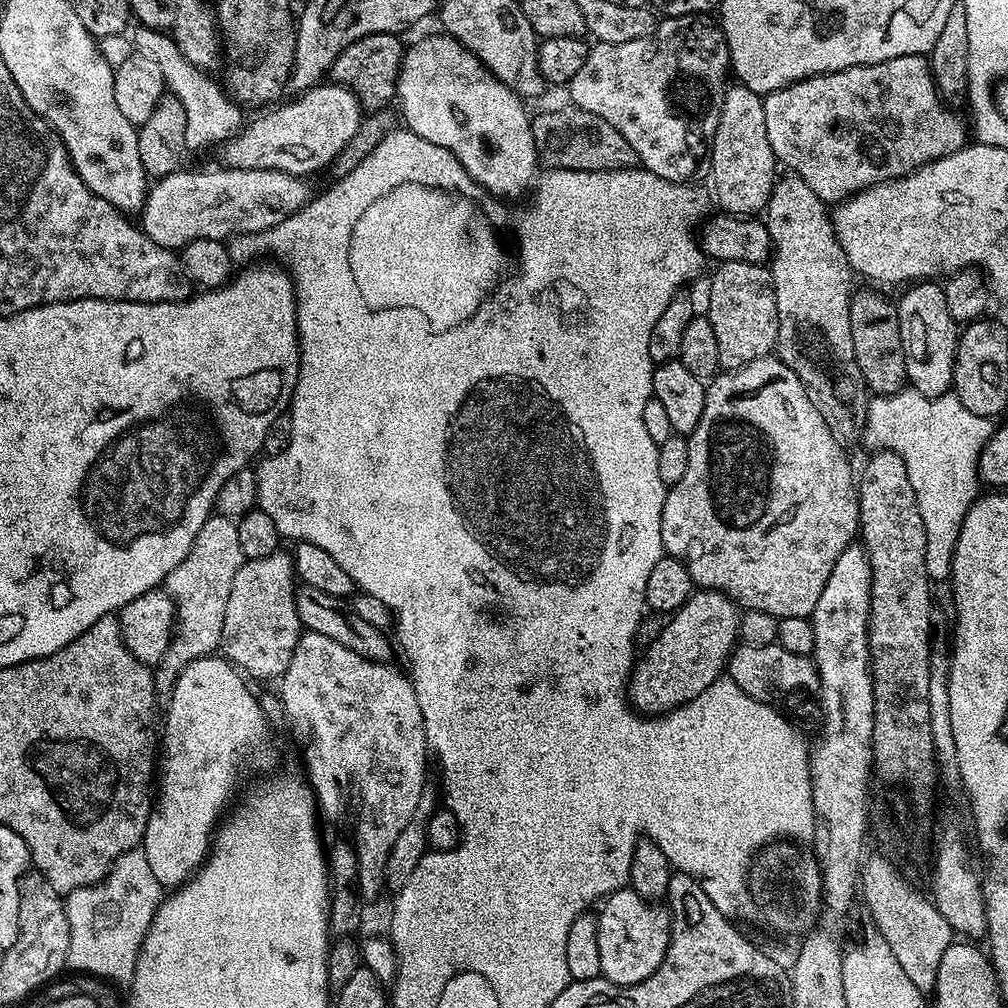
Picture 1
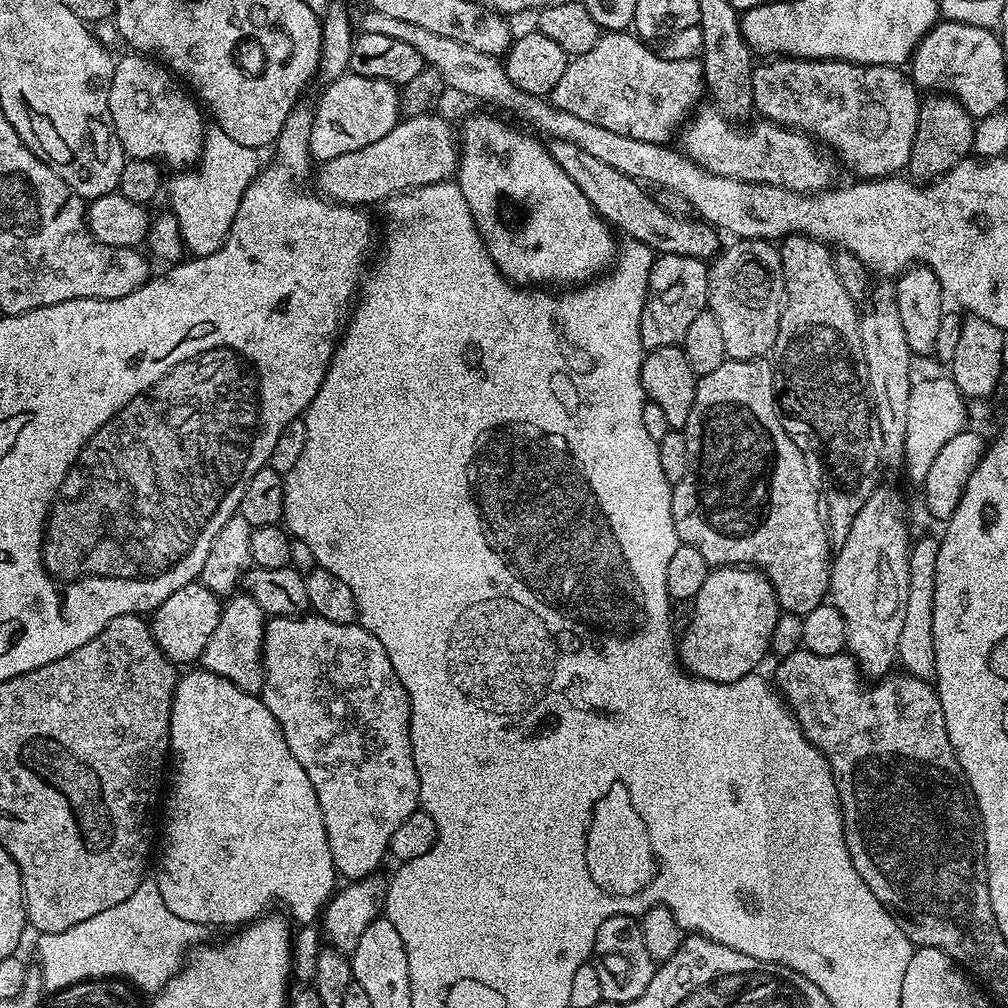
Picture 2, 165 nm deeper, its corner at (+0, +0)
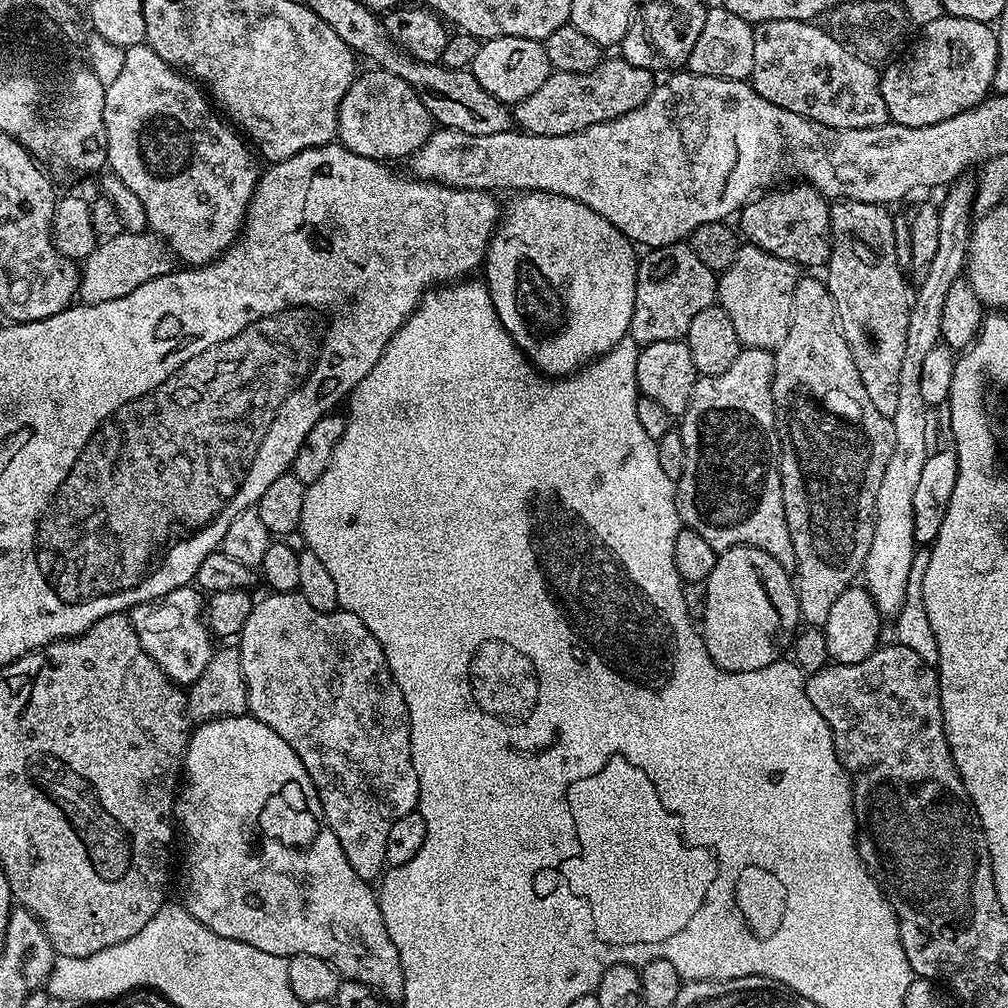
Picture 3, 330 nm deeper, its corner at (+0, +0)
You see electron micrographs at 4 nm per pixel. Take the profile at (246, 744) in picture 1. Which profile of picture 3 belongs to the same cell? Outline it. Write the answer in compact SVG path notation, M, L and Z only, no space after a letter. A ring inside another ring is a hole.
M250 714L243 716L219 716L216 720L206 720L200 728L191 733L188 738L188 749L184 755L183 784L179 789L174 820L178 832L184 835L184 897L182 903L188 913L202 926L214 930L222 938L234 938L246 946L258 946L258 950L266 950L266 954L278 954L285 958L294 956L313 956L322 958L331 964L341 977L365 984L375 989L372 982L372 908L379 908L377 893L368 894L374 890L367 880L354 874L354 866L346 862L346 854L342 854L342 846L338 846L338 838L334 838L334 830L324 820L324 807L320 805L318 794L314 790L314 782L310 774L306 774L306 766L294 754L290 742L285 742L266 722L258 722Z

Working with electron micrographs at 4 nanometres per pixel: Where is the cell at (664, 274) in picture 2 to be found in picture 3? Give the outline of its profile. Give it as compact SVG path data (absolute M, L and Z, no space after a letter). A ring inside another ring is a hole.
M687 243L671 244L665 248L653 248L647 253L648 257L641 259L636 266L636 293L634 294L634 314L632 321L628 327L628 336L638 346L653 344L654 342L670 342L671 340L684 340L690 330L690 321L695 318L700 311L706 310L706 306L717 303L716 286L718 283L717 273L710 270L710 266L706 266L706 262L702 262L702 258L698 258L698 254L693 252Z

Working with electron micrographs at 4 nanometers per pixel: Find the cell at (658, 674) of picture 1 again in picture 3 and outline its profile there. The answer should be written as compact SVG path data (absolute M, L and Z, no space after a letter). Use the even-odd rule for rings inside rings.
M737 544L735 548L727 548L725 552L719 553L714 562L714 570L710 570L708 579L702 585L704 596L704 624L702 620L702 635L704 637L704 645L710 654L710 658L722 670L727 672L753 672L754 670L762 670L766 666L770 666L775 660L781 659L785 655L784 652L789 651L790 645L795 641L798 635L798 629L801 627L800 603L796 597L797 590L790 575L789 569L782 567L770 554L766 554L766 550L758 550L751 548L749 544Z

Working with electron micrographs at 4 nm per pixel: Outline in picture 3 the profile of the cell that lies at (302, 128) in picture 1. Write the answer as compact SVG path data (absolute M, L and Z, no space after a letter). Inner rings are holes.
M373 67L371 71L361 71L342 98L339 143L354 154L362 154L362 158L381 162L403 161L430 138L434 130L432 115L416 91L402 82L402 78L378 67Z

